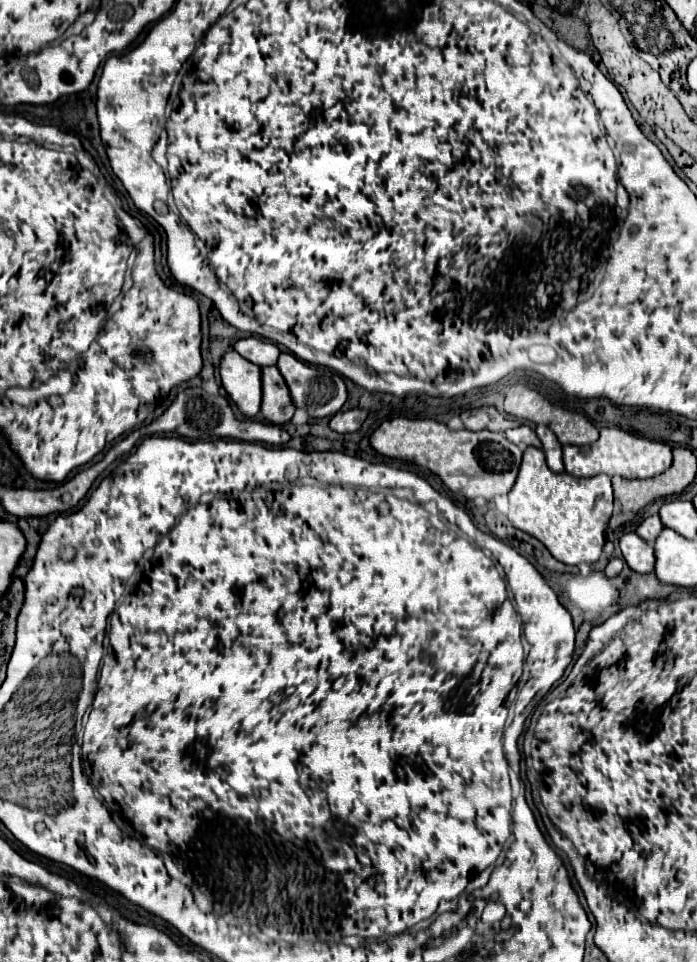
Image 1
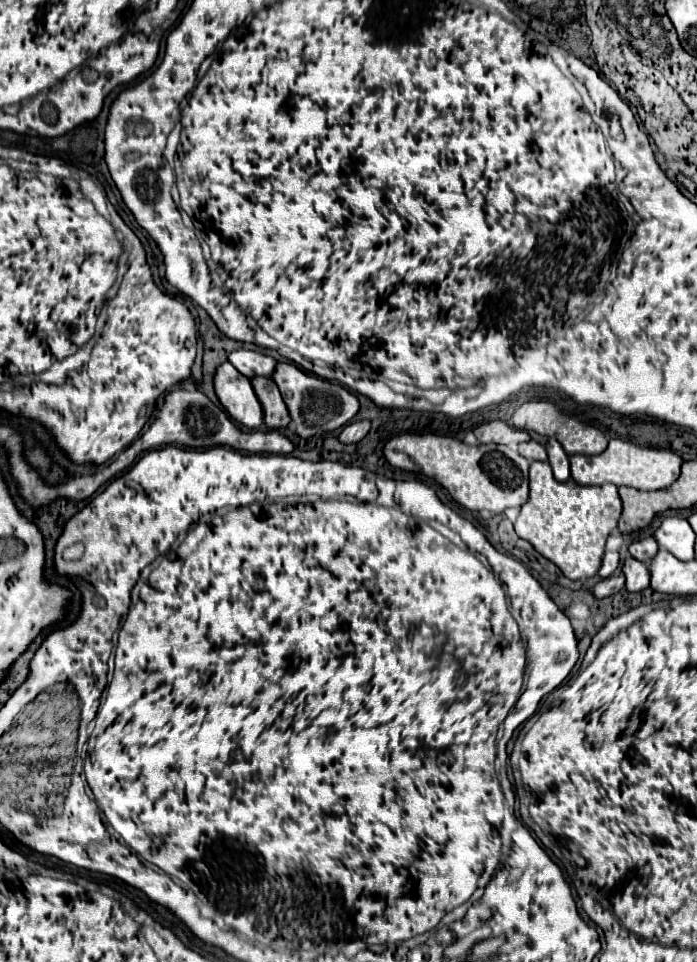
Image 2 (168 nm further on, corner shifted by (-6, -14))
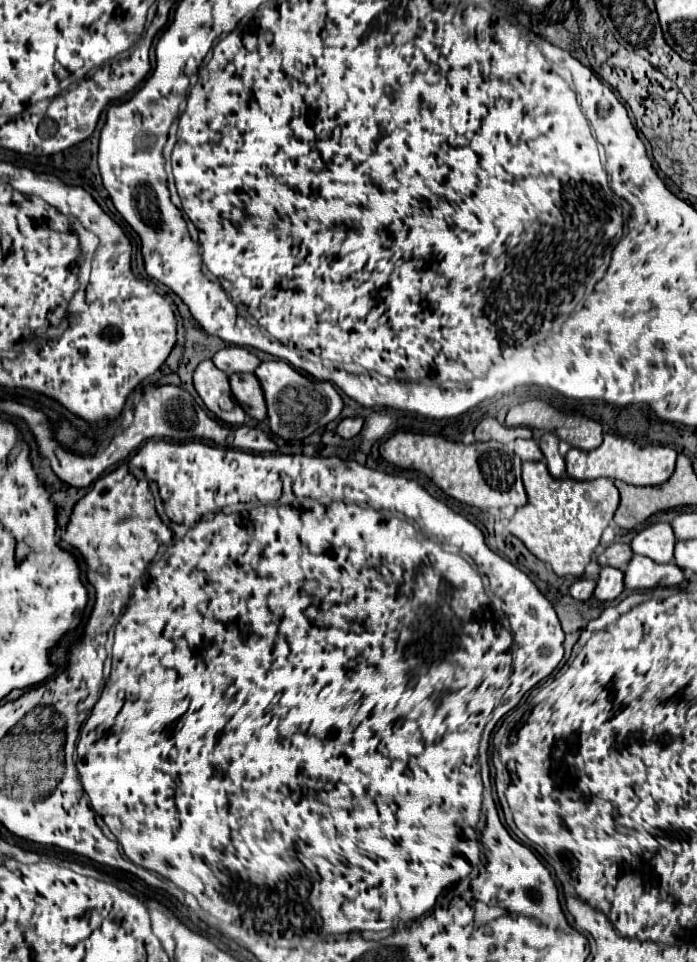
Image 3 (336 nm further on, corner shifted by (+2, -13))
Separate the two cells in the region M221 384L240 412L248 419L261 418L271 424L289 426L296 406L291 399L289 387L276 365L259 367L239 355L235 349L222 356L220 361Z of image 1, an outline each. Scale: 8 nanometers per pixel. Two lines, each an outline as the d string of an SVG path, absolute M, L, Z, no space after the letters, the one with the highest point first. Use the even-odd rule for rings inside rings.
M231 349L222 356L219 368L221 384L240 412L248 419L259 418L262 402L262 367Z
M276 365L262 367L262 402L260 418L271 424L289 426L296 406L289 387Z

